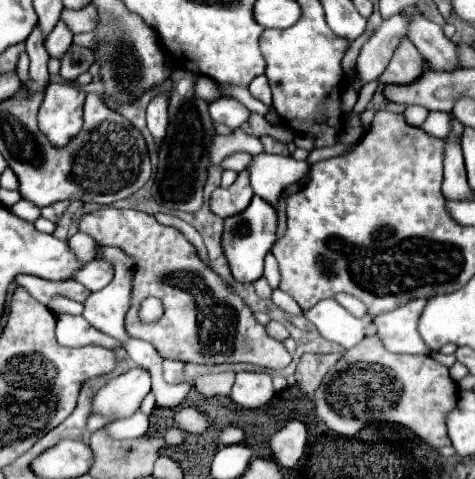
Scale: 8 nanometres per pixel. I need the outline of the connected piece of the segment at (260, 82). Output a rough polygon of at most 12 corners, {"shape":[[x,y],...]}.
{"shape":[[264,74],[250,83],[252,97],[270,105],[272,92]]}

